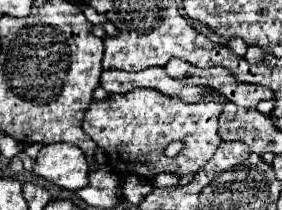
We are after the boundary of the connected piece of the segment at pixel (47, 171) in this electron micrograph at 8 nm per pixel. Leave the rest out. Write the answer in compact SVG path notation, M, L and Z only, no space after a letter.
M52 143L40 149L32 171L64 189L76 191L88 185L90 165L78 147L68 143Z

